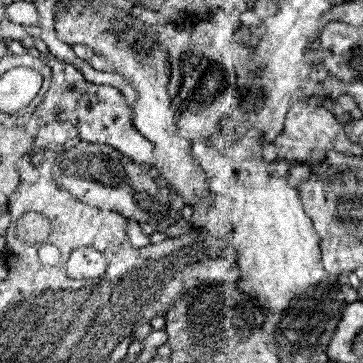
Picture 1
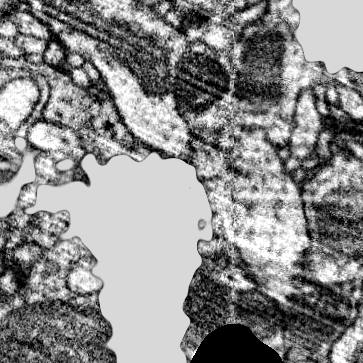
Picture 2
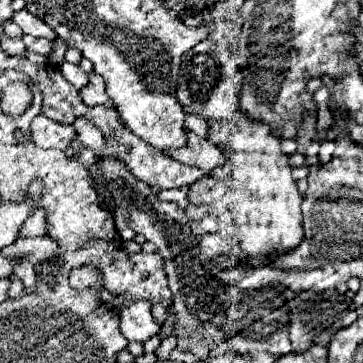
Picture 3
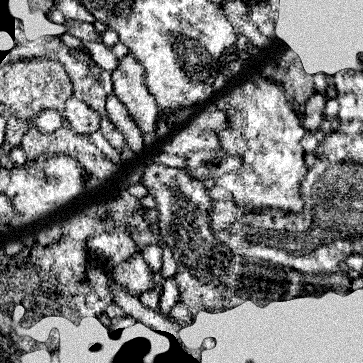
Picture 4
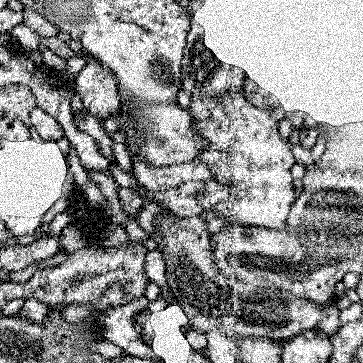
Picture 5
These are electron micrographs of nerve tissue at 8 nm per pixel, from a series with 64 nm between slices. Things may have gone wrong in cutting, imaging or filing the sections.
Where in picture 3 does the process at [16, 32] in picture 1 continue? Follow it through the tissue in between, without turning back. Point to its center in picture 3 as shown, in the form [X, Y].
[39, 46]

